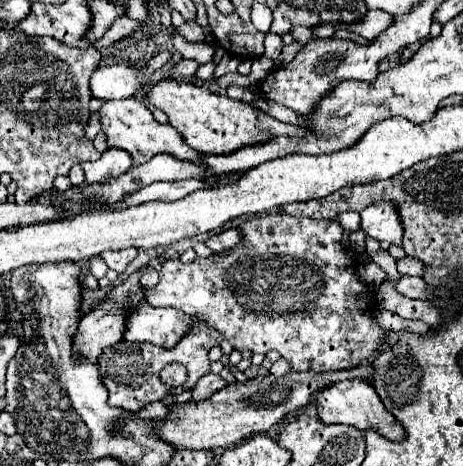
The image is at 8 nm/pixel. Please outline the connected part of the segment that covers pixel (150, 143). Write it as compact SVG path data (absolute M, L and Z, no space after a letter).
M137 99L105 101L105 105L99 111L99 121L101 121L101 129L107 133L107 145L127 151L133 157L135 165L147 163L159 153L169 153L181 161L191 161L201 165L201 155L195 149L191 149L181 137L181 133L173 129L169 123L167 125L157 123L143 101L137 101Z

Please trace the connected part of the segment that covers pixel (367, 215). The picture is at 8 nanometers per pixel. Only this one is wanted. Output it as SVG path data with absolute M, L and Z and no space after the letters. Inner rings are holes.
M387 201L375 203L361 211L361 229L373 239L393 245L401 245L403 239L401 221L397 221L397 209L393 209L393 205L389 205Z

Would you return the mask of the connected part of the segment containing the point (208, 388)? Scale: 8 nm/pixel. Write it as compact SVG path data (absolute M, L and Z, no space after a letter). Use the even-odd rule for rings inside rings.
M207 373L205 377L201 377L199 381L197 381L197 385L193 387L193 397L189 399L191 403L197 403L197 401L203 401L203 399L207 399L207 397L211 397L213 393L217 393L219 389L223 389L227 385L227 381L225 379L221 379L219 375L215 375L215 373Z

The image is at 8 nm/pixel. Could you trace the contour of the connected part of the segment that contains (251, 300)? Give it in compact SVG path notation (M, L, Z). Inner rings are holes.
M265 213L265 215L257 215L253 219L241 221L237 229L241 231L243 239L237 247L233 247L229 251L215 253L211 257L197 257L191 263L181 263L179 259L165 261L157 287L145 289L147 303L153 307L175 307L175 309L179 309L191 317L201 319L211 329L219 331L225 337L225 341L229 341L233 345L233 349L237 349L237 351L251 351L251 353L261 353L261 355L267 351L279 351L281 357L285 357L285 361L291 365L291 371L315 371L315 373L319 371L321 373L321 371L329 371L329 369L351 369L351 367L371 359L377 351L383 349L385 329L373 317L375 303L371 299L371 291L355 273L357 261L347 253L347 249L341 243L343 227L337 221L333 221L333 219L317 221L317 219L309 219L309 217L291 217L287 213Z

